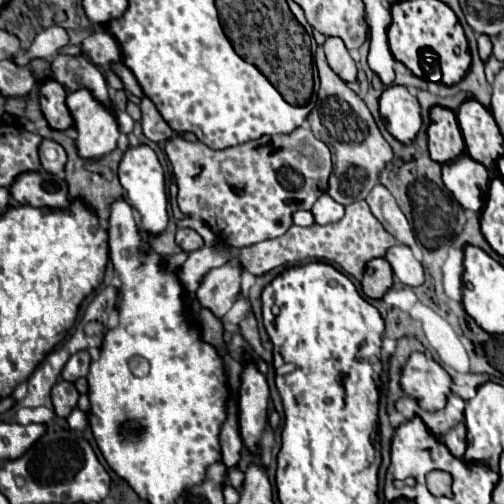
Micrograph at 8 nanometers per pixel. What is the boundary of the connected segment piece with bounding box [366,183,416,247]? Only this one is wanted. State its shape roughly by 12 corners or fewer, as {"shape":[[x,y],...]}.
{"shape":[[382,183],[366,197],[372,215],[398,243],[416,245],[412,227]]}

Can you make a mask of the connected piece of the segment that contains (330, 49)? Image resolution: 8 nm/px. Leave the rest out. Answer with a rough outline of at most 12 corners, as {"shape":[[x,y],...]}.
{"shape":[[326,37],[326,61],[344,81],[356,81],[356,63],[340,37]]}

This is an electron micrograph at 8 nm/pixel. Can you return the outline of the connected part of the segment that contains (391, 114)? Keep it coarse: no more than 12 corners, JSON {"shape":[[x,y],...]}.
{"shape":[[402,85],[380,95],[390,135],[412,143],[422,127],[420,103]]}

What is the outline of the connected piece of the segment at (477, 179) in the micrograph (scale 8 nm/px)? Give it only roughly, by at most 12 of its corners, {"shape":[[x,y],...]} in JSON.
{"shape":[[470,155],[442,165],[442,181],[464,209],[482,211],[488,171]]}

